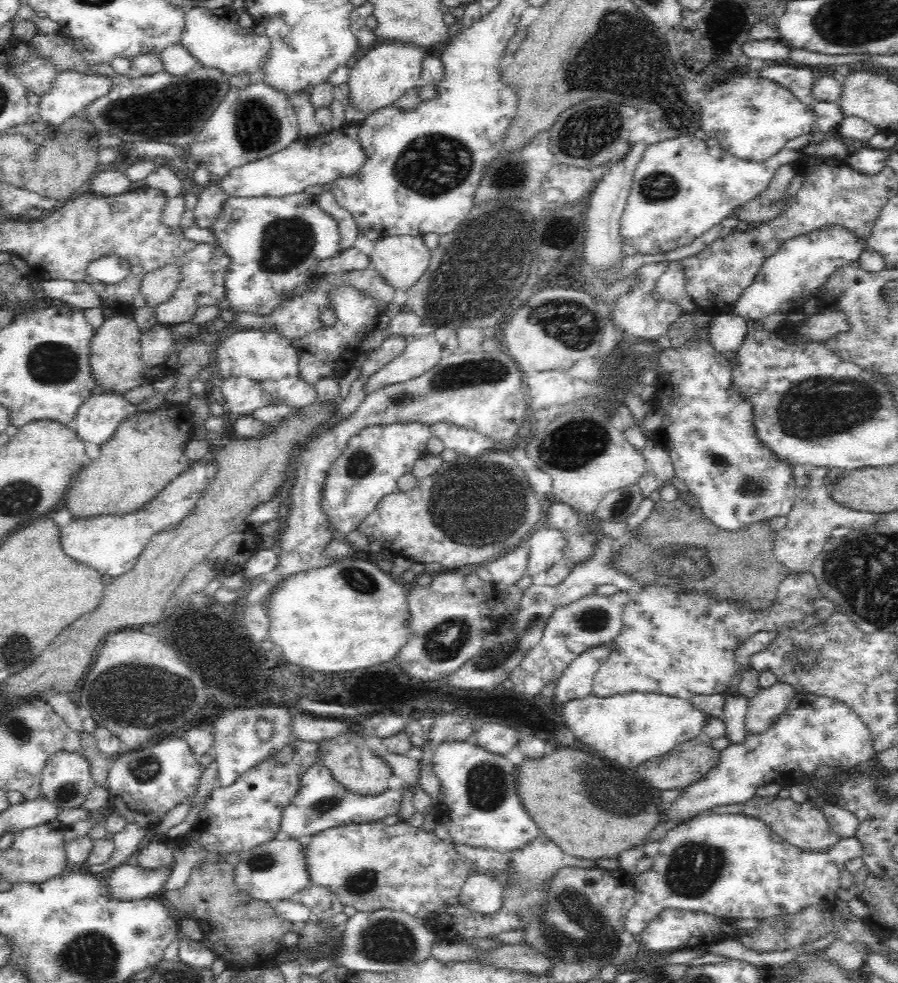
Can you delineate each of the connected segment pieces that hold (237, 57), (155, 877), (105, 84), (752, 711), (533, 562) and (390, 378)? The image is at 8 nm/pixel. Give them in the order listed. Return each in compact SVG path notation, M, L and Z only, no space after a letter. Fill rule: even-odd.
M202 6L184 10L184 30L180 43L196 57L199 66L220 69L228 75L250 72L257 77L259 66L270 46L266 35L257 35L254 28L245 29L238 23L238 14L229 7L209 9Z
M175 862L162 868L143 868L126 864L106 874L112 896L120 899L143 899L160 892L170 880Z
M60 72L43 93L39 94L35 113L50 126L58 126L73 114L110 90L111 78L98 73Z
M777 680L749 699L743 724L747 736L760 736L768 732L784 714L794 693L795 688L791 684Z
M537 527L528 538L528 542L527 576L530 577L531 582L534 582L537 576L548 572L554 564L563 558L565 540L557 530Z
M434 333L418 335L415 340L406 343L406 348L401 356L368 378L367 390L374 392L384 386L418 378L420 375L426 374L428 370L436 369L444 358L444 352L445 347Z

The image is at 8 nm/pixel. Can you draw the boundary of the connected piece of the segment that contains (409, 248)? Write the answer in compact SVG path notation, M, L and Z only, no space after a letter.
M376 237L370 266L380 272L390 285L405 291L424 276L430 266L432 252L424 237Z

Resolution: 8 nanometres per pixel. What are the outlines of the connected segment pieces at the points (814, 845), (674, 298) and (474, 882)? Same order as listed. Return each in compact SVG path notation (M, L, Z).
M756 795L742 806L726 806L720 808L718 812L726 814L747 815L751 818L764 822L773 832L780 834L787 842L802 850L828 850L838 842L839 837L830 831L830 826L820 810L819 805L813 805L809 801L806 803L794 803L790 798L780 800L776 797L758 798Z
M678 260L672 261L665 272L657 278L651 288L651 297L655 298L656 302L676 304L685 313L697 310L696 303L687 295L685 276Z
M472 873L459 894L459 904L476 916L494 918L504 902L504 890L498 881Z

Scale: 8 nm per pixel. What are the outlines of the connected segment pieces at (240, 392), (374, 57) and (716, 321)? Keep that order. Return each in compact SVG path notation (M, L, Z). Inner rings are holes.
M245 376L240 378L226 378L221 386L224 403L224 414L221 416L224 424L228 426L237 417L252 414L256 408L268 404L277 404L262 393L260 384Z
M392 40L390 44L370 48L349 70L346 79L349 92L345 102L366 116L393 105L410 87L417 84L425 58L420 46L412 42Z
M731 308L711 316L708 340L716 353L738 351L746 339L749 323Z

